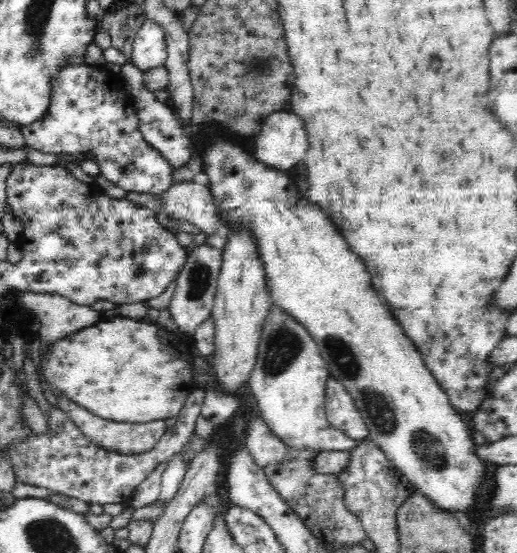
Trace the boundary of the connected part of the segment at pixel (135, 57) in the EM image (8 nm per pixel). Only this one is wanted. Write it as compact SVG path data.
M146 19L133 41L129 60L142 73L152 68L162 67L167 60L167 45L164 30L158 23Z

